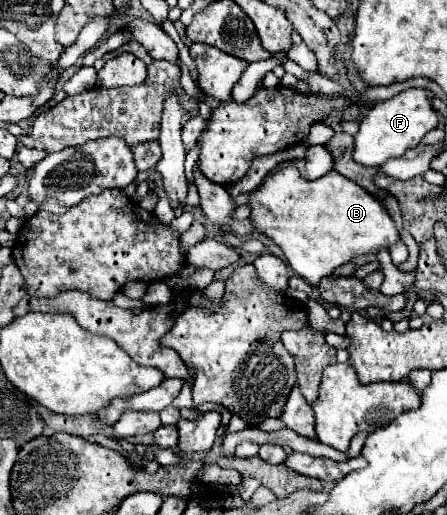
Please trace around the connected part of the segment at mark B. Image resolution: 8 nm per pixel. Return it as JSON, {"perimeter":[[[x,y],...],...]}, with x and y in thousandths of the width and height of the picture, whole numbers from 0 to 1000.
{"perimeter":[[[642,320],[620,336],[606,336],[584,355],[584,363],[562,375],[557,402],[566,437],[629,480],[655,530],[669,534],[678,546],[687,546],[696,557],[714,557],[718,542],[736,538],[749,518],[772,515],[808,495],[843,495],[848,483],[857,480],[870,483],[875,476],[897,468],[884,429],[861,406],[861,394],[848,383],[817,371],[794,351],[758,340],[754,332],[736,332],[727,344],[709,351],[682,351],[664,332],[664,324]]]}

